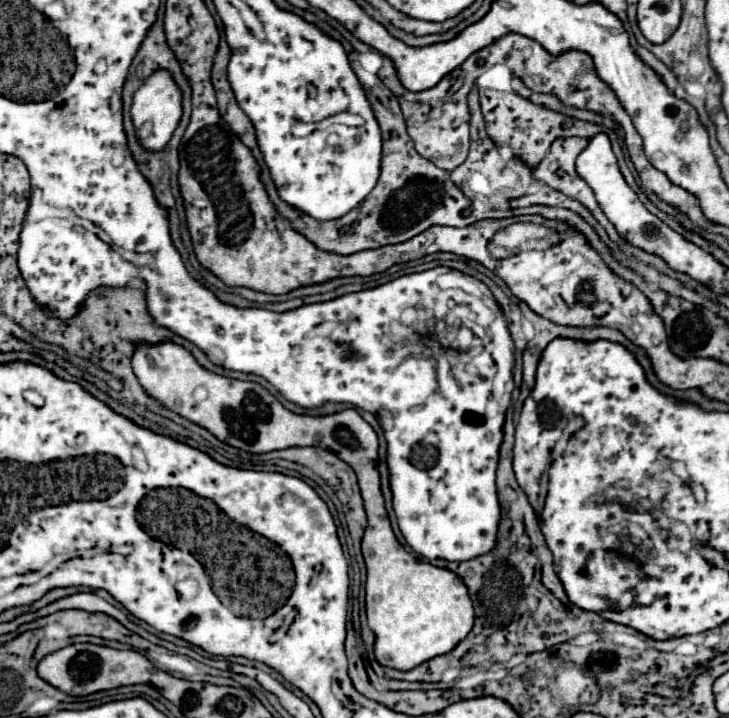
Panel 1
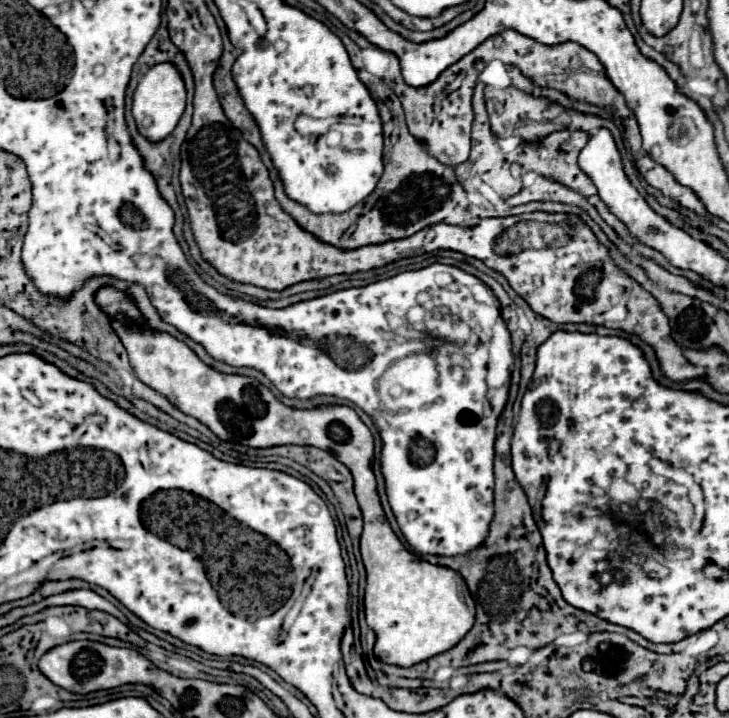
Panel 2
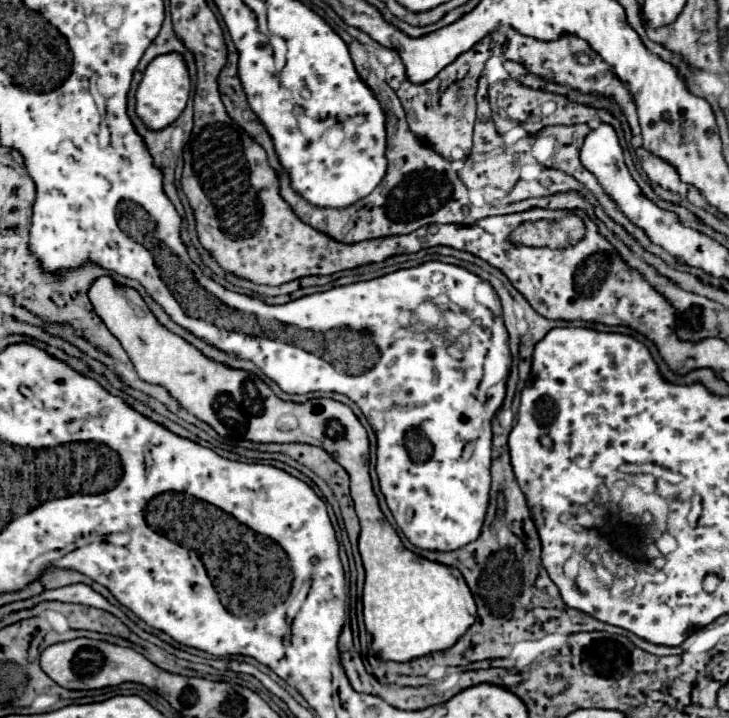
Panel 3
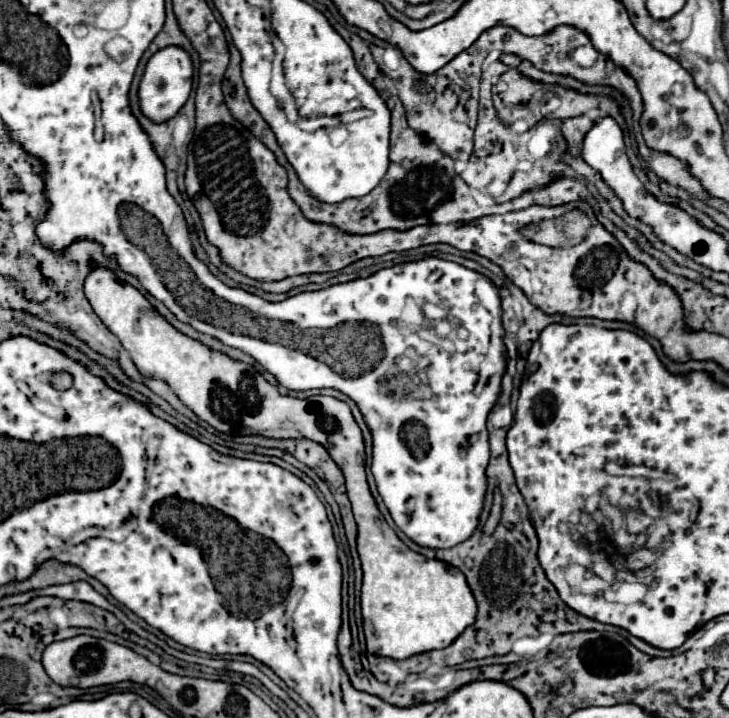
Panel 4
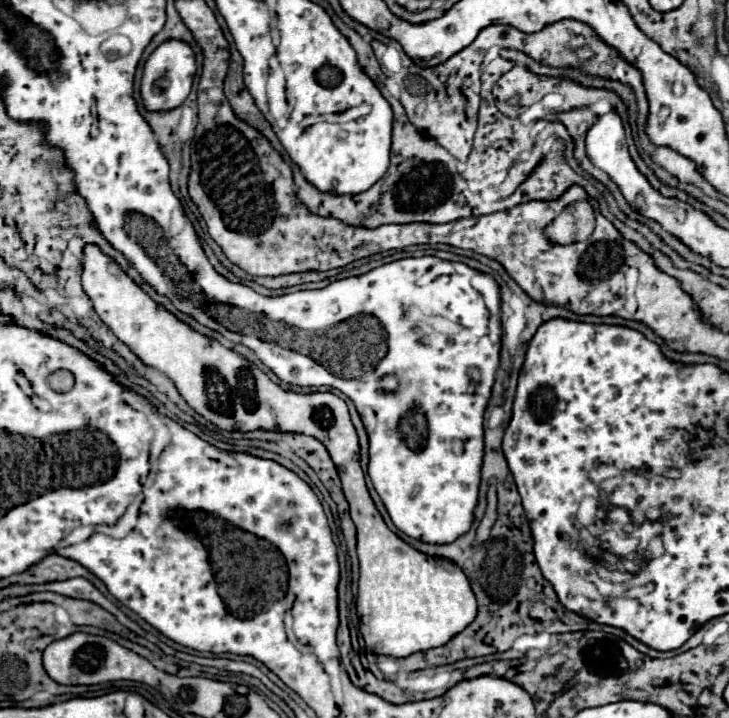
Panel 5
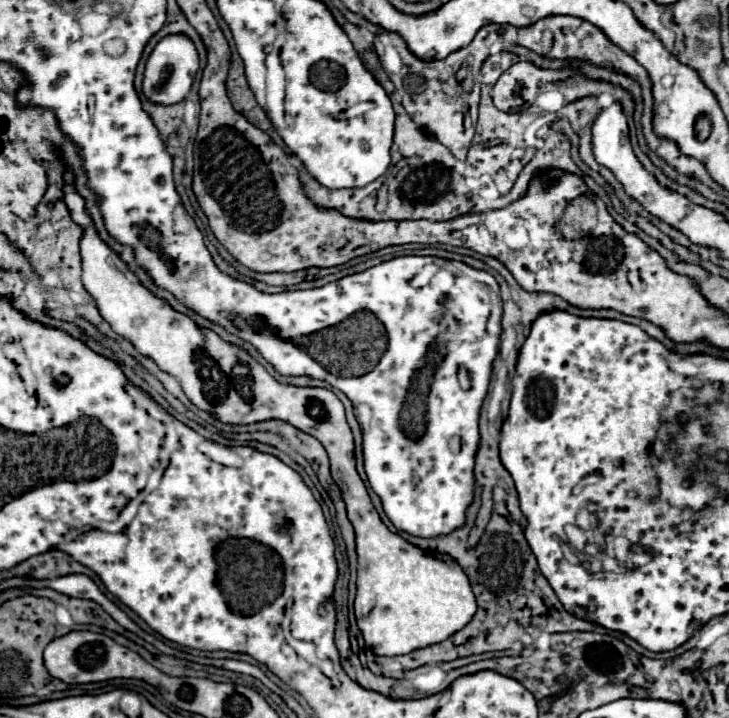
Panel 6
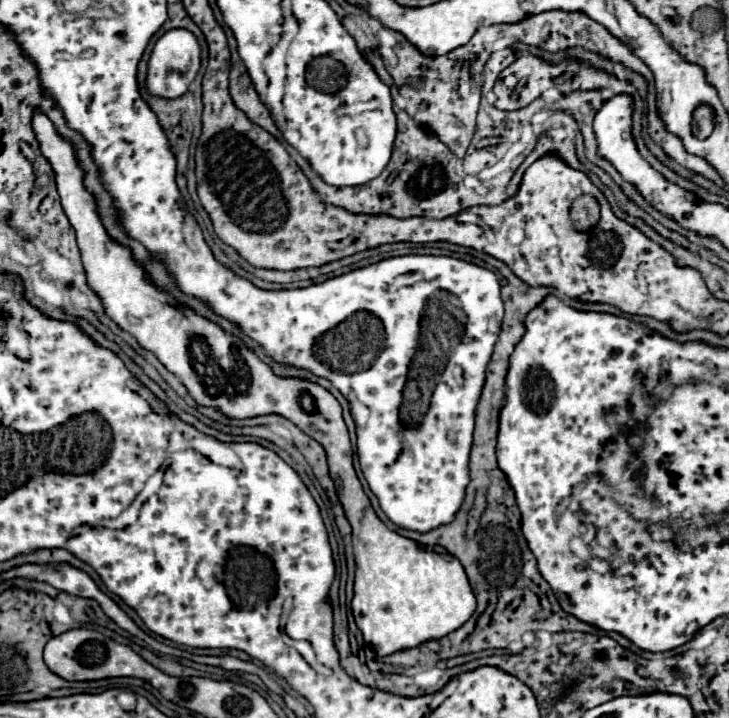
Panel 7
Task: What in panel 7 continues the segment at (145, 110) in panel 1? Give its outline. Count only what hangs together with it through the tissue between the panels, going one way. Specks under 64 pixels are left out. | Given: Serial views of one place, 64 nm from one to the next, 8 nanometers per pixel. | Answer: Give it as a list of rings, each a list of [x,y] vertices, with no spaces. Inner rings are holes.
[[[176,28],[176,30],[168,30],[154,46],[152,56],[148,60],[148,76],[146,76],[146,88],[152,96],[160,96],[160,98],[180,98],[182,94],[186,94],[188,86],[192,84],[192,80],[196,78],[200,70],[200,46],[196,42],[196,36],[192,36],[192,32],[184,32],[184,28]]]

